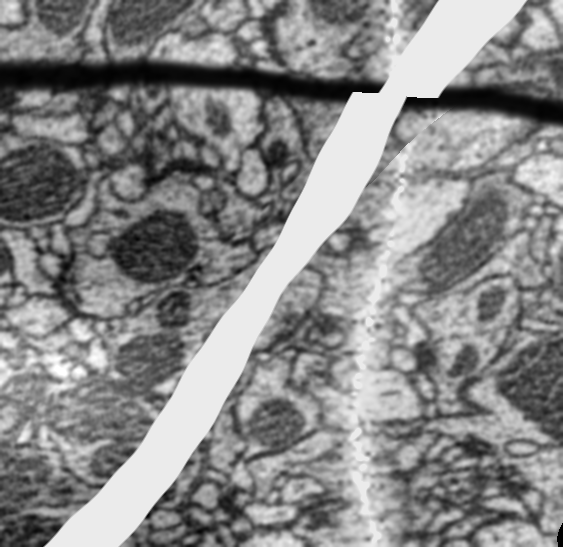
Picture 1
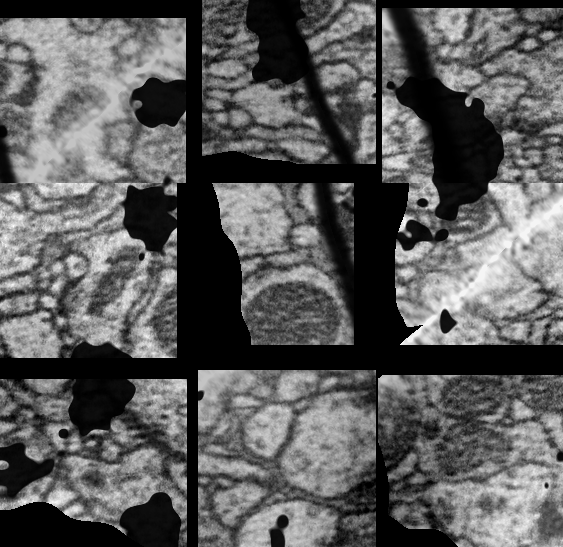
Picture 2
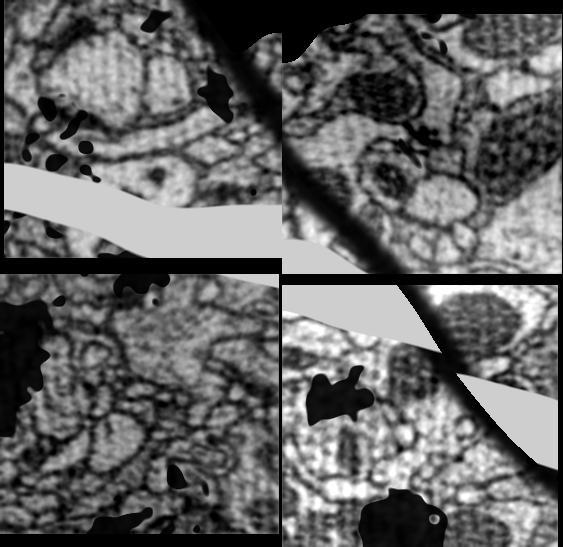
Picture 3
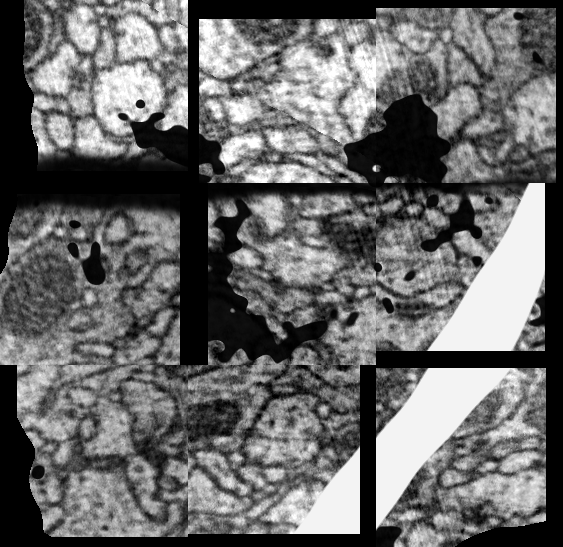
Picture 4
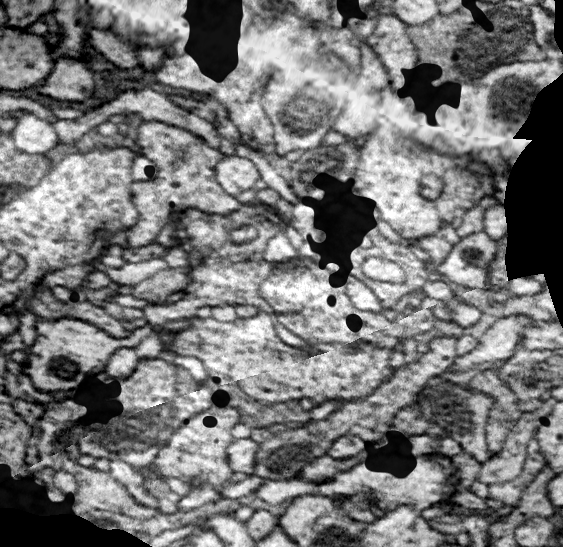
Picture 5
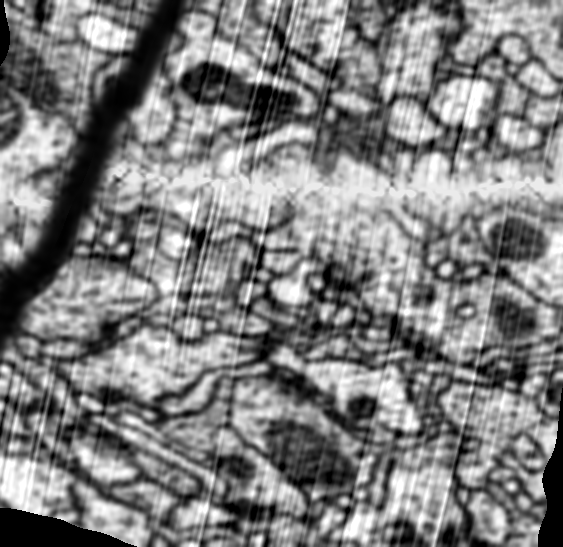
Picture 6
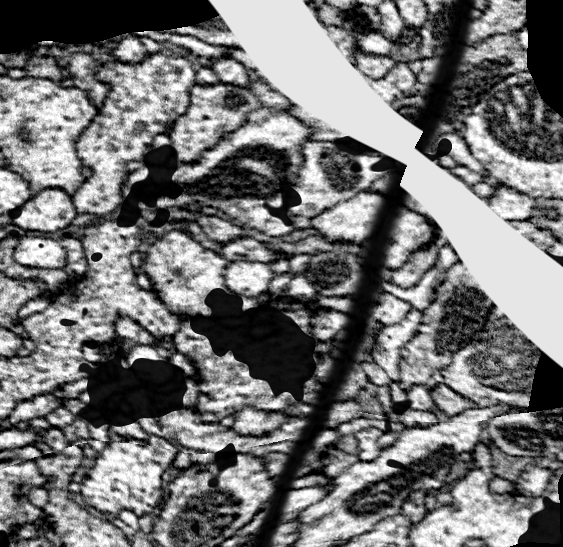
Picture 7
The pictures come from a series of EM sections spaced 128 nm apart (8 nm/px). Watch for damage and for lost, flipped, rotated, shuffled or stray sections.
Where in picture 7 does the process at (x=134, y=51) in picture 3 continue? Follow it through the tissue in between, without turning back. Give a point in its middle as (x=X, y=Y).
(x=0, y=191)

